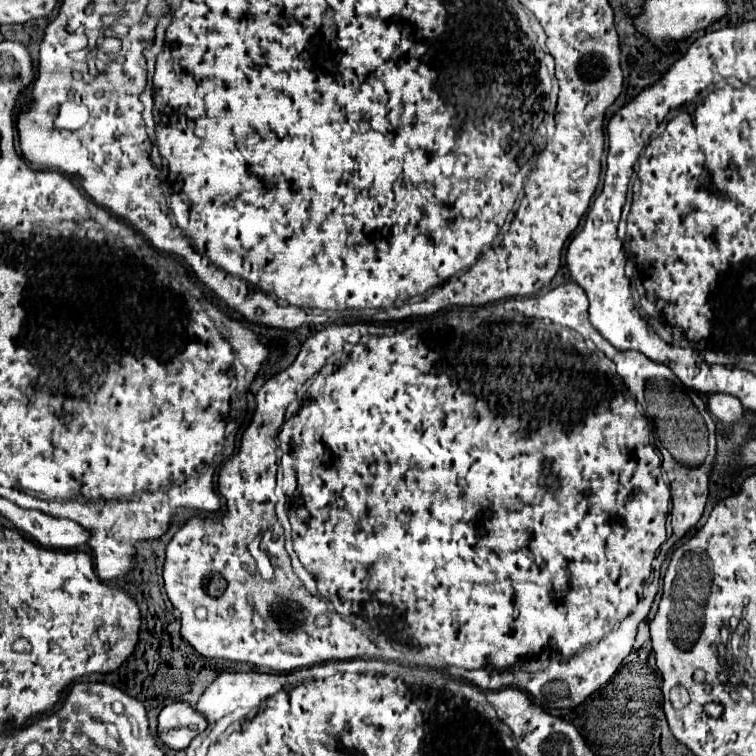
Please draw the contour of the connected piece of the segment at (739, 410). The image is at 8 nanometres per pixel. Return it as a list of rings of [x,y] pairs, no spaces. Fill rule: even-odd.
[[[722,392],[708,394],[708,410],[712,416],[724,422],[738,422],[746,416],[746,410],[742,408],[740,400]]]

